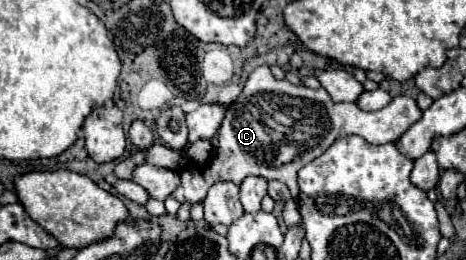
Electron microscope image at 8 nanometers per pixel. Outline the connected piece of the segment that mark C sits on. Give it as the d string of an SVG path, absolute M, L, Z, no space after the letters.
M258 66L248 76L242 94L226 110L214 156L200 164L200 170L196 166L180 170L180 184L172 198L180 204L194 206L206 198L206 192L216 182L242 184L246 176L260 176L284 182L292 198L298 200L298 170L320 156L338 138L358 134L370 144L388 144L398 140L420 116L422 110L416 100L408 96L392 98L382 110L364 112L354 102L332 102L324 88L312 90L290 84L288 80L276 80L268 66Z

